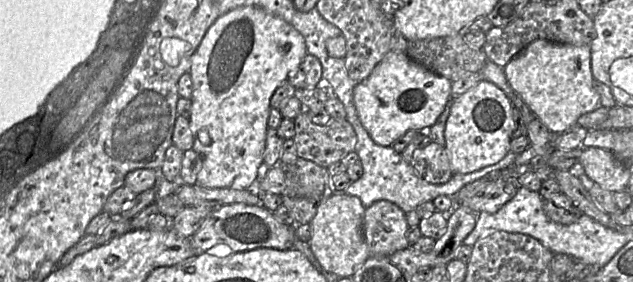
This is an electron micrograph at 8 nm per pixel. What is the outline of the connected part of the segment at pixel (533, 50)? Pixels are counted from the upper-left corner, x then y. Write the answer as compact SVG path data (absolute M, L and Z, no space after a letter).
M537 39L524 47L505 66L504 74L515 94L519 95L533 114L546 128L555 134L565 133L577 125L578 118L600 106L600 96L595 88L591 70L591 49L589 45L560 44Z

